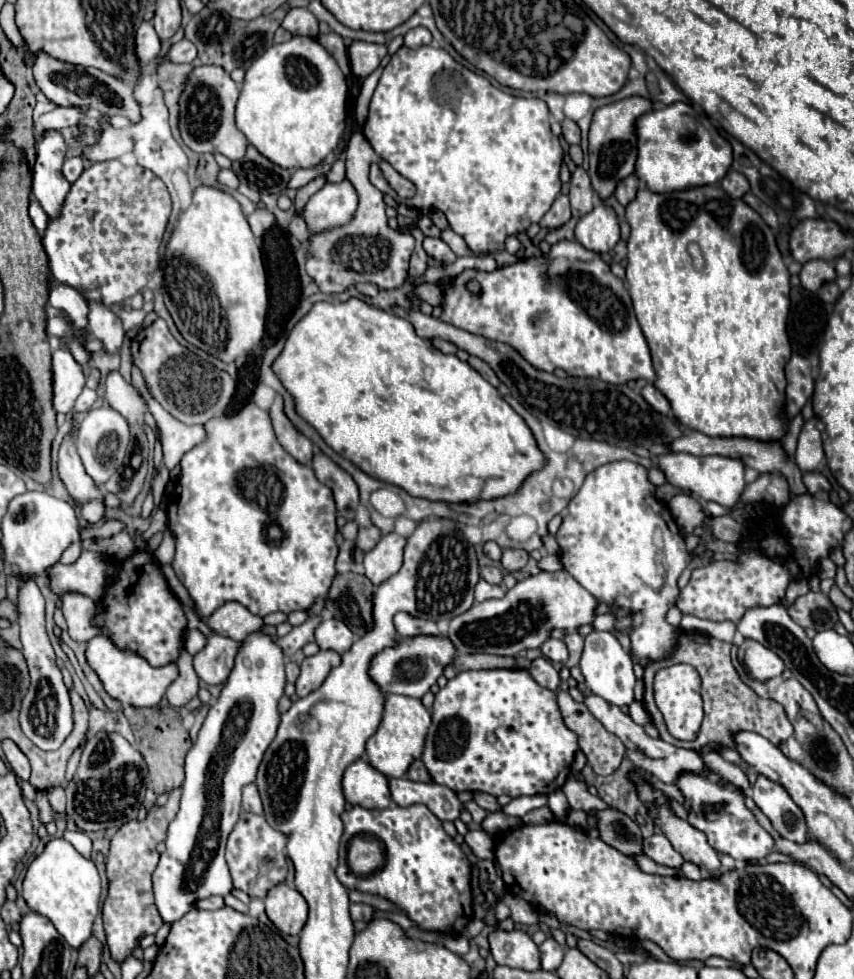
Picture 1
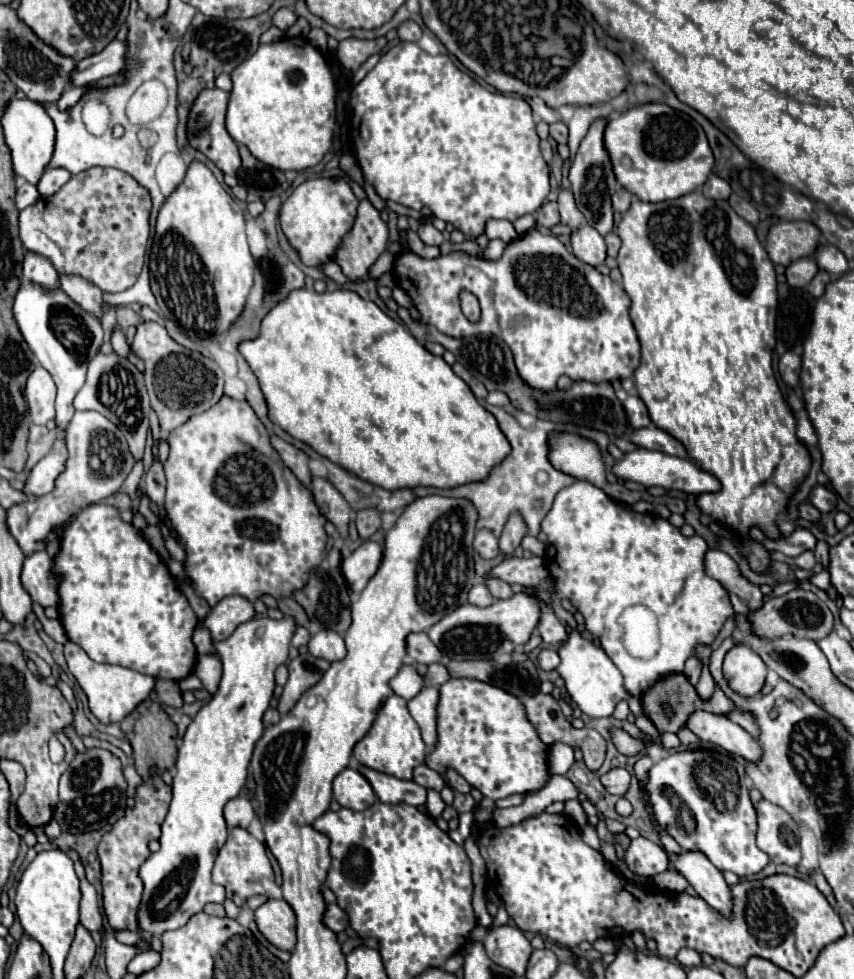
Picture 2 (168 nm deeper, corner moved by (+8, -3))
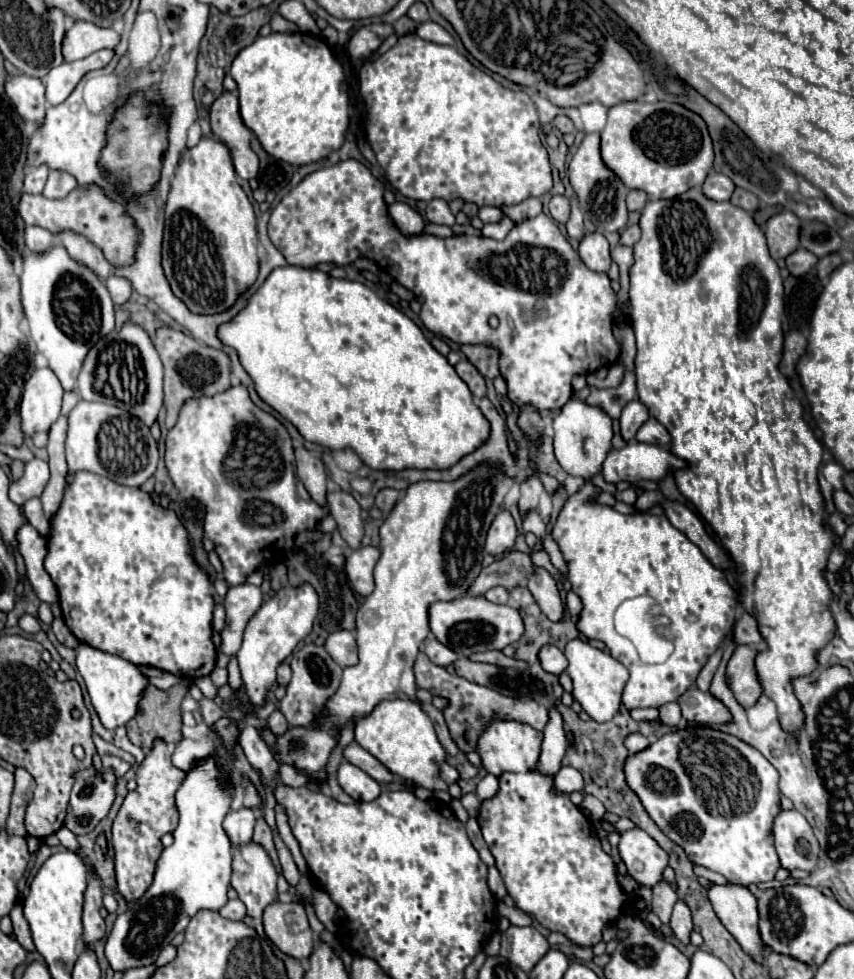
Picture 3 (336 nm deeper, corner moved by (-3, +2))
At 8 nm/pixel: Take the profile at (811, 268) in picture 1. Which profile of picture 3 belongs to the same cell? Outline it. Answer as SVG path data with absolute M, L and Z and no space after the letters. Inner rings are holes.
M800 247L798 251L794 251L788 259L786 259L786 267L794 277L802 277L806 273L810 273L818 263L818 257L812 255L808 249Z

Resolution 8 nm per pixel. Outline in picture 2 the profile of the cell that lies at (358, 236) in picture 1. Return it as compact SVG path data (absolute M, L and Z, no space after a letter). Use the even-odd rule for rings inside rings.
M361 200L353 230L337 250L335 262L349 280L367 280L369 266L387 250L389 228L369 200Z

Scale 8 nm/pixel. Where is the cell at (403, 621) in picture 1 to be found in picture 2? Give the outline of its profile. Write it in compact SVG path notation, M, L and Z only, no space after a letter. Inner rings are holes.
M425 632L411 634L411 636L407 638L407 654L409 654L411 660L417 662L417 664L441 662L441 652L439 652L439 648L429 640L429 636L427 636Z

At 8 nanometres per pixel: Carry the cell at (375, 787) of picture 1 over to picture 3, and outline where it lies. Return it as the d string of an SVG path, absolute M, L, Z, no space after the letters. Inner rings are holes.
M348 761L338 767L338 783L354 801L374 801L380 795L380 785Z

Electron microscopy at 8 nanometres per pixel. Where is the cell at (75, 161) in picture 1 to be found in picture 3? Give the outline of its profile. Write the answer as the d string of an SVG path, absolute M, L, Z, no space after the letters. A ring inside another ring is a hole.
M50 171L46 187L44 187L44 197L48 199L62 199L64 195L68 195L74 187L76 187L76 179L66 173L66 171Z

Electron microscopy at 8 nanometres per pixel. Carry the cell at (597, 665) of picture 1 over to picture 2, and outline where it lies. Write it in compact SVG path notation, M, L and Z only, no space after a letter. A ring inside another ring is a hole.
M571 630L569 640L559 648L559 658L561 658L561 664L555 670L565 680L565 688L571 700L589 718L611 716L615 706L621 700L625 700L627 692L623 688L623 676L617 670L617 666L611 662L611 658L603 652L601 646L593 644L591 640L583 640L577 630Z

